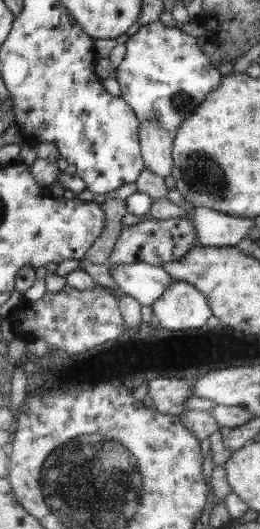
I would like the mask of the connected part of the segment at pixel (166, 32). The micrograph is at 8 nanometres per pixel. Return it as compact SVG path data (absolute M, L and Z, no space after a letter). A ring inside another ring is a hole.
M158 20L141 25L125 41L125 49L123 60L114 69L122 100L133 109L139 121L157 120L172 135L182 120L221 83L218 70L212 68L194 38L180 32L178 26L168 28Z

